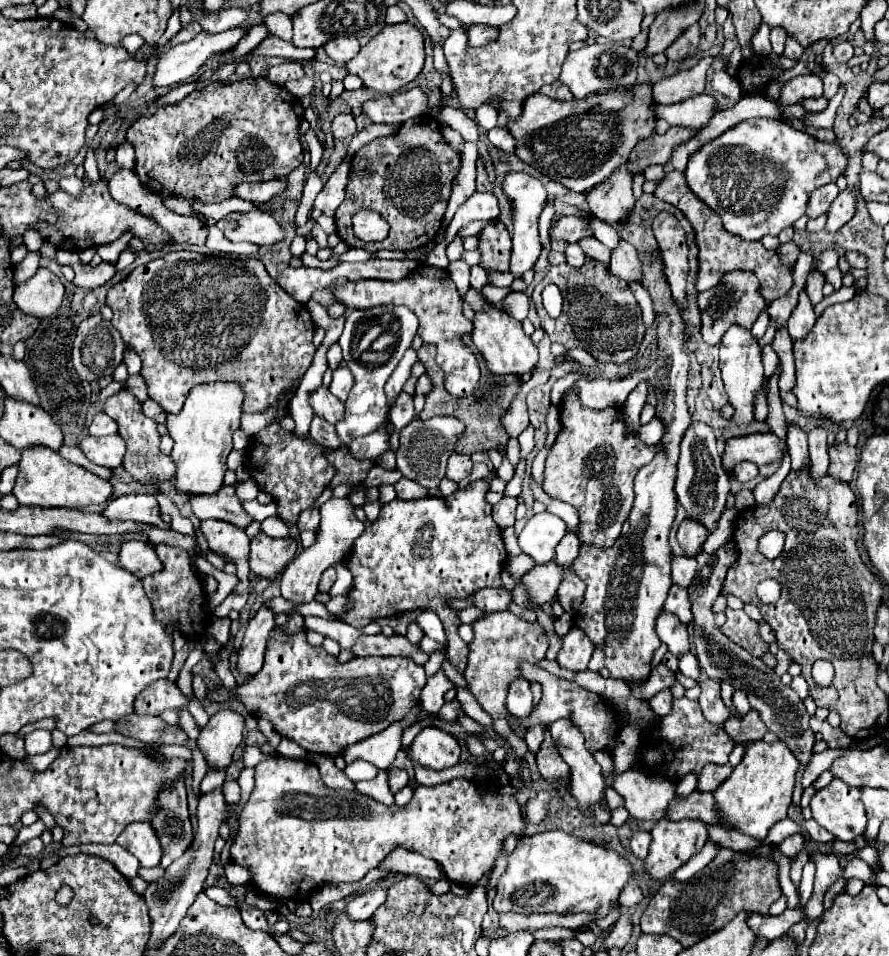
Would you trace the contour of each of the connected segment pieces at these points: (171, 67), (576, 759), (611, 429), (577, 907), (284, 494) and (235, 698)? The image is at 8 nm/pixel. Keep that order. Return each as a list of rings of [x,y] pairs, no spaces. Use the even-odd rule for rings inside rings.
[[[232,28],[222,34],[200,32],[194,40],[176,44],[174,48],[158,54],[152,78],[154,88],[190,80],[212,54],[232,50],[232,46],[236,46],[242,36],[244,36],[242,28]]]
[[[560,718],[556,722],[550,724],[550,734],[556,742],[558,752],[562,754],[564,762],[568,762],[572,776],[570,776],[570,784],[572,784],[572,796],[580,802],[582,808],[592,808],[594,810],[594,818],[602,824],[606,824],[610,820],[610,810],[600,806],[600,794],[604,790],[604,776],[602,776],[602,768],[600,764],[594,760],[592,752],[588,752],[588,748],[584,746],[584,736],[580,734],[580,730],[576,730],[576,726],[572,726],[572,722],[568,722],[566,718]]]
[[[572,388],[566,390],[560,404],[560,424],[562,430],[546,458],[544,492],[550,498],[568,502],[580,510],[578,536],[582,544],[612,548],[632,510],[634,476],[640,466],[646,466],[654,458],[656,446],[640,442],[636,434],[628,434],[622,408],[588,408]]]
[[[548,830],[532,836],[526,834],[508,854],[506,870],[496,884],[492,908],[498,914],[594,912],[596,918],[602,918],[618,908],[618,894],[632,878],[632,866],[624,856],[616,854],[614,850],[576,838],[572,834],[566,834],[564,830]],[[530,884],[532,888],[526,888]]]
[[[280,410],[280,416],[276,416],[272,426],[266,426],[264,430],[260,430],[260,434],[252,436],[246,448],[244,470],[256,480],[256,484],[264,492],[268,492],[274,498],[278,506],[278,518],[286,524],[296,524],[298,514],[310,508],[314,500],[324,492],[328,482],[334,478],[334,468],[324,458],[324,446],[320,446],[310,436],[298,438],[294,432],[288,432],[280,426],[280,420],[284,416],[286,410]]]
[[[282,626],[272,630],[266,650],[266,660],[260,674],[254,674],[246,682],[228,690],[224,686],[216,686],[206,694],[208,702],[240,702],[254,716],[268,720],[274,730],[302,746],[310,754],[324,756],[344,756],[346,746],[370,738],[392,722],[400,720],[412,706],[420,702],[420,692],[426,684],[426,674],[422,666],[416,666],[410,658],[352,658],[350,662],[338,662],[336,656],[330,656],[322,646],[310,646],[306,642],[306,632],[300,634],[284,634]]]

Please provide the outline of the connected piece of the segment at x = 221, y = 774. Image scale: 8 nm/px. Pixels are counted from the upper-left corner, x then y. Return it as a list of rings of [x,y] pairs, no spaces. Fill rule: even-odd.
[[[207,771],[201,781],[200,789],[203,794],[211,792],[223,785],[225,781],[225,771]]]

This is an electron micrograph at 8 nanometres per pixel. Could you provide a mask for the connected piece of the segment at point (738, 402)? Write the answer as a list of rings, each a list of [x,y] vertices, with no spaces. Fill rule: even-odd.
[[[732,326],[722,342],[720,342],[720,368],[722,368],[722,380],[726,386],[726,392],[730,396],[730,402],[736,408],[734,420],[737,424],[752,422],[752,402],[754,402],[754,392],[762,386],[764,382],[764,370],[762,370],[762,358],[760,358],[760,348],[758,342],[752,338],[750,330],[742,326]]]

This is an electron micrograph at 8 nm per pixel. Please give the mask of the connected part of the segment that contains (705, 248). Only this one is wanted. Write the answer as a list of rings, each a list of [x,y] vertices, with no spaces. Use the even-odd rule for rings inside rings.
[[[670,172],[662,178],[662,182],[658,182],[654,196],[670,202],[672,206],[676,206],[678,210],[682,210],[682,214],[688,218],[688,222],[694,228],[694,236],[696,236],[696,246],[698,246],[698,278],[696,278],[696,290],[704,292],[710,290],[712,286],[716,286],[720,282],[720,278],[726,272],[734,272],[734,270],[744,270],[744,272],[754,272],[758,282],[760,282],[760,294],[766,300],[766,304],[774,302],[776,298],[784,296],[792,284],[792,272],[788,266],[784,266],[778,258],[778,252],[774,250],[766,250],[762,246],[762,242],[746,242],[740,236],[728,234],[720,222],[720,216],[710,210],[708,206],[704,206],[704,202],[700,202],[692,190],[688,188],[684,174],[682,172]]]

